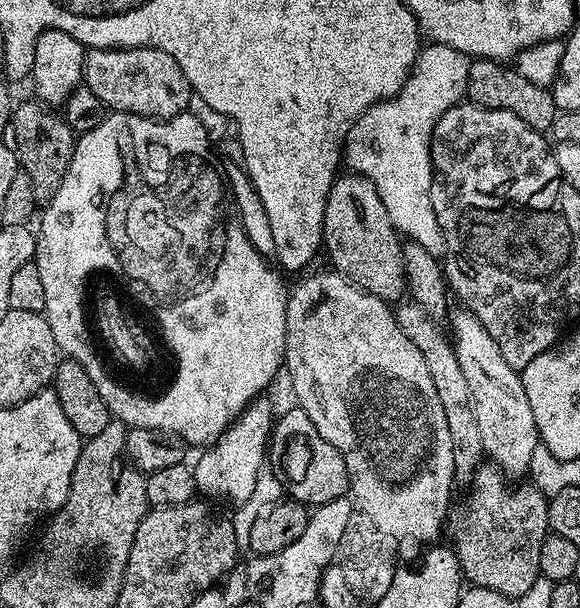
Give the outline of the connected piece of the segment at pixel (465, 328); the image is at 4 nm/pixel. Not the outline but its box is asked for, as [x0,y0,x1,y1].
[448,307,539,478]

